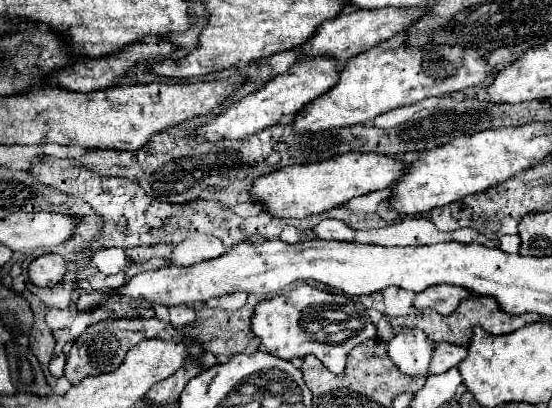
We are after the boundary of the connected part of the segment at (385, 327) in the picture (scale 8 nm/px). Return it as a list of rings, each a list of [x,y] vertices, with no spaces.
[[[382,316],[382,318],[380,318],[380,322],[376,324],[376,328],[378,328],[378,338],[380,338],[380,340],[384,340],[384,342],[388,342],[388,338],[392,338],[392,334],[396,332],[396,330],[392,328],[392,324],[390,324],[388,316]]]

